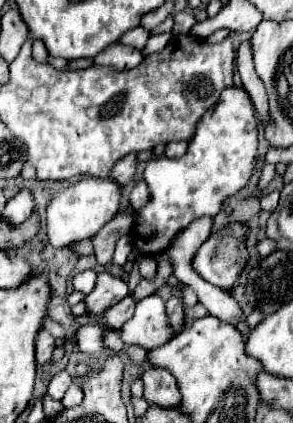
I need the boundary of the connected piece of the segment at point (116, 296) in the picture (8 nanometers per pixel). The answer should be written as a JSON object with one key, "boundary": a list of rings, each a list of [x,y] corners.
{"boundary":[[[101,271],[97,275],[95,289],[89,295],[85,295],[85,299],[83,299],[85,313],[97,317],[97,315],[101,315],[101,311],[107,311],[113,303],[119,303],[127,293],[129,293],[127,283],[121,277]]]}

